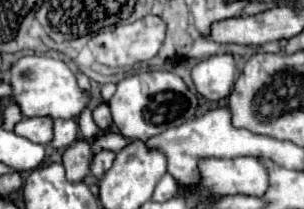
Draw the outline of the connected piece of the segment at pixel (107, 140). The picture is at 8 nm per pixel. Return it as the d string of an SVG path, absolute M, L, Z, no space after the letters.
M105 132L103 136L99 136L95 142L93 142L93 152L99 152L99 150L113 150L113 152L119 152L129 140L123 138L121 134L115 134L115 132Z

